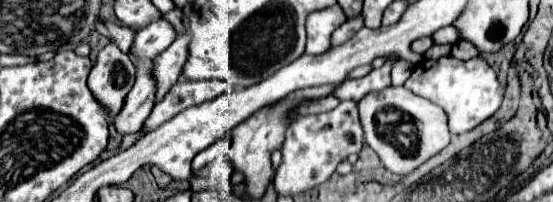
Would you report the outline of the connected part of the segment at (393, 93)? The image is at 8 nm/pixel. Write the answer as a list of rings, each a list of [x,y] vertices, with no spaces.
[[[391,86],[381,92],[367,94],[359,102],[359,114],[365,142],[377,152],[383,166],[399,176],[413,172],[451,142],[447,114],[443,114],[443,108],[431,104],[427,98],[419,98],[403,86]]]

